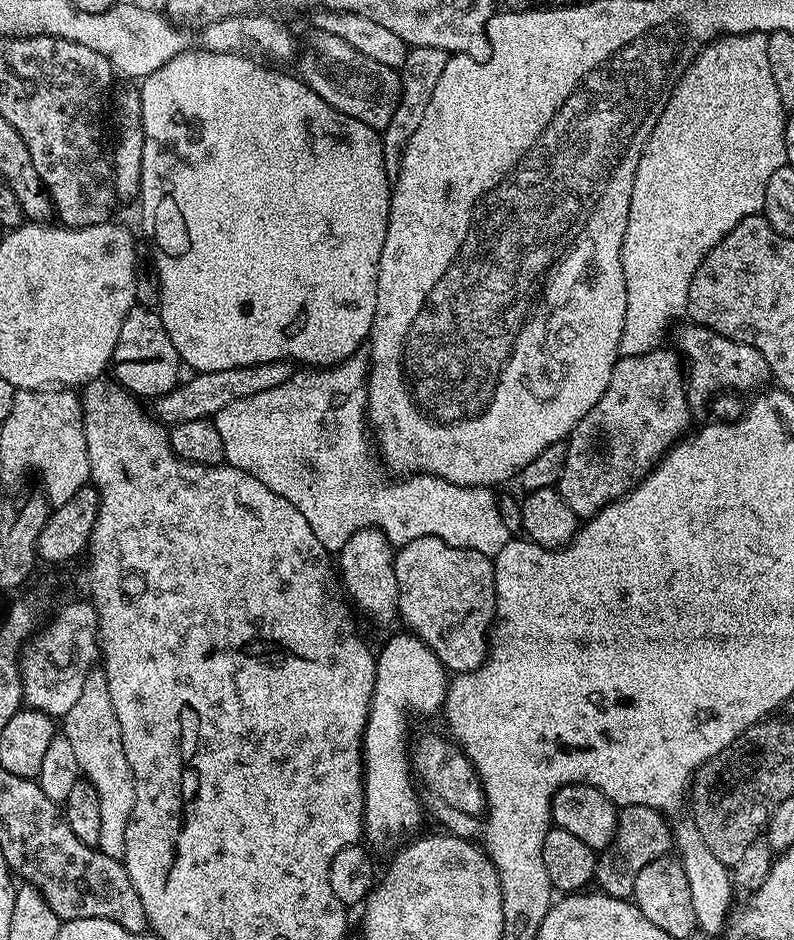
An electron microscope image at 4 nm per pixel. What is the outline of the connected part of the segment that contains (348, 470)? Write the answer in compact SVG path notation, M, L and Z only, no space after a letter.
M363 351L355 352L349 360L342 361L341 364L334 364L331 368L323 370L300 370L297 371L282 386L274 386L274 390L262 390L262 394L250 394L250 398L241 398L238 402L230 402L222 411L214 417L214 423L218 434L222 436L222 446L224 447L224 459L232 467L258 478L262 486L274 490L274 494L282 494L286 502L298 506L302 518L310 522L310 530L314 530L314 538L322 542L322 546L327 548L329 553L339 553L347 539L355 534L356 531L362 531L363 528L378 528L385 538L393 546L403 546L414 542L414 538L426 538L433 536L450 546L459 548L469 548L478 554L489 558L495 558L498 550L506 546L510 534L506 530L506 522L502 522L502 514L498 514L498 496L491 488L471 488L470 486L458 486L454 482L446 482L437 476L421 476L419 474L408 474L397 484L376 484L376 464L378 468L378 456L374 451L373 441L370 439L370 428L366 423L366 413L368 410L368 369L370 360Z

